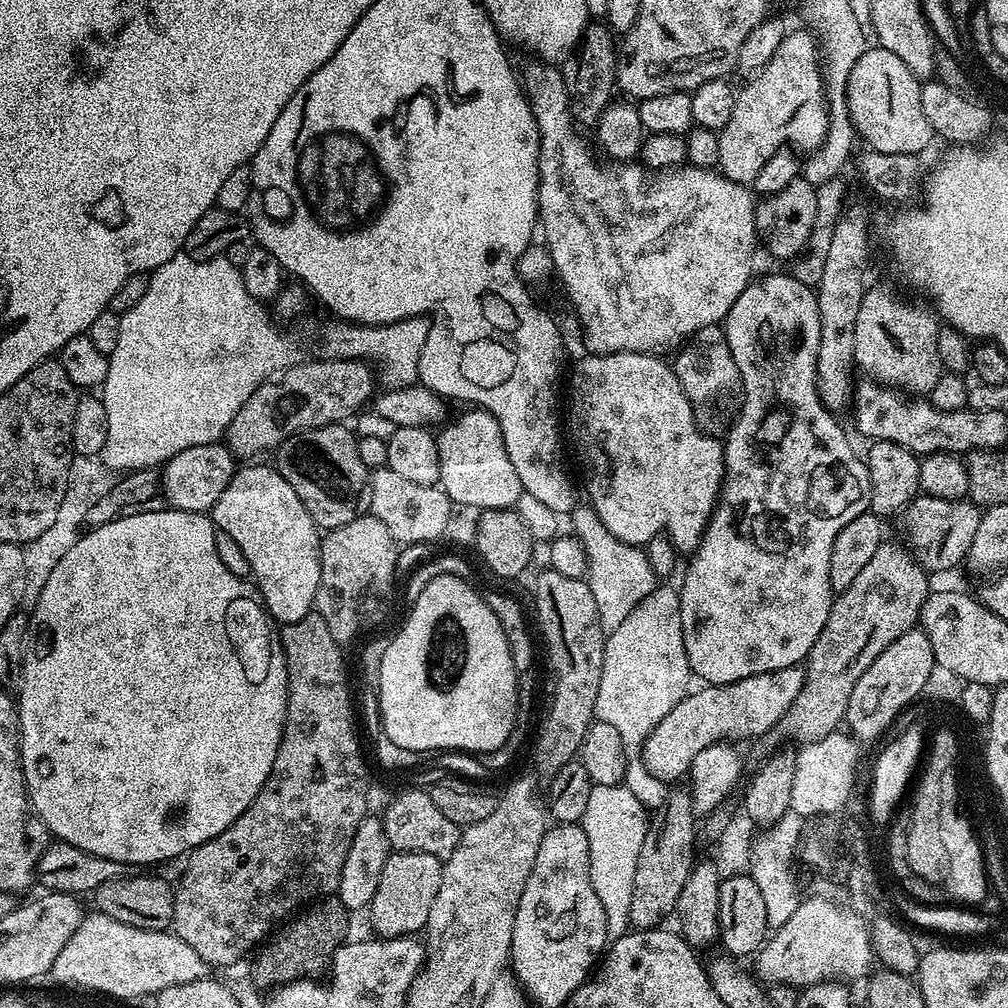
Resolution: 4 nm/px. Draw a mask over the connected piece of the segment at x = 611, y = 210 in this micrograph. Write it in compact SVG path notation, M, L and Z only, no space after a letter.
M539 58L533 61L524 72L522 68L522 83L540 131L538 224L555 275L560 275L584 327L585 349L592 354L671 353L698 330L720 324L730 306L738 302L738 294L753 281L752 255L756 248L758 252L757 201L745 185L708 168L681 166L653 174L639 162L599 164L573 120L561 69Z

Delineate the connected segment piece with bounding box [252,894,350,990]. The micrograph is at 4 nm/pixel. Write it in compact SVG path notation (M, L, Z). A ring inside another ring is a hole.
M336 894L317 899L311 906L293 915L255 953L257 956L252 964L252 976L256 979L257 986L275 990L282 984L293 984L295 980L319 981L331 969L334 954L340 945L345 943L347 936L344 935L348 932L348 919L350 919L348 907Z

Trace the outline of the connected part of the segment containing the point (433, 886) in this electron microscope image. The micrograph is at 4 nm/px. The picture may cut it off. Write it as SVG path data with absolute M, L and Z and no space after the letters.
M392 852L382 866L382 878L378 878L378 890L374 890L372 903L368 905L367 915L372 915L372 928L377 937L389 940L399 936L416 936L428 926L430 910L434 897L442 882L442 861L434 854L421 852Z

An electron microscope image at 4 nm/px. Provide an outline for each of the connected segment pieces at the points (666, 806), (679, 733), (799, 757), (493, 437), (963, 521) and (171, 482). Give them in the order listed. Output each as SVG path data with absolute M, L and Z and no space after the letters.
M673 787L662 807L655 809L634 870L634 894L630 897L630 925L633 929L661 927L664 919L675 913L678 894L682 894L682 886L686 886L686 878L690 878L694 863L692 851L696 848L696 828L698 832L696 819L698 813L687 787Z
M797 666L742 678L729 684L700 686L697 692L696 689L689 691L688 695L682 698L682 702L678 702L678 706L674 706L674 710L670 710L670 714L666 714L662 722L658 722L658 726L644 739L644 746L638 752L639 759L646 766L646 770L654 774L654 778L676 782L672 780L689 775L694 758L698 758L698 753L706 750L706 746L714 746L721 742L741 742L740 740L748 740L751 736L764 736L767 732L769 735L777 722L784 717L786 710L790 710L803 685L804 668Z
M837 730L826 738L803 745L796 752L794 787L790 794L790 809L805 818L823 814L831 808L843 809L856 784L856 767L860 764L861 745L847 731Z
M473 407L472 412L464 412L457 420L449 419L435 433L438 446L438 462L440 463L439 487L451 498L453 505L464 508L515 508L518 498L524 493L522 482L518 482L518 474L514 470L514 462L510 462L510 454L506 454L506 442L502 438L502 426L498 426L498 418L482 408Z
M923 494L917 495L902 513L904 528L908 531L907 543L911 551L924 562L934 559L936 552L940 552L940 568L948 572L951 568L963 565L967 561L970 542L974 542L974 533L978 530L981 515L981 509L968 498L947 500Z
M227 443L190 446L182 450L182 454L174 454L174 458L170 458L168 463L163 465L160 473L163 499L168 499L165 500L167 507L177 508L183 512L211 513L218 498L222 498L222 490L230 486L237 470L237 457L233 456Z

